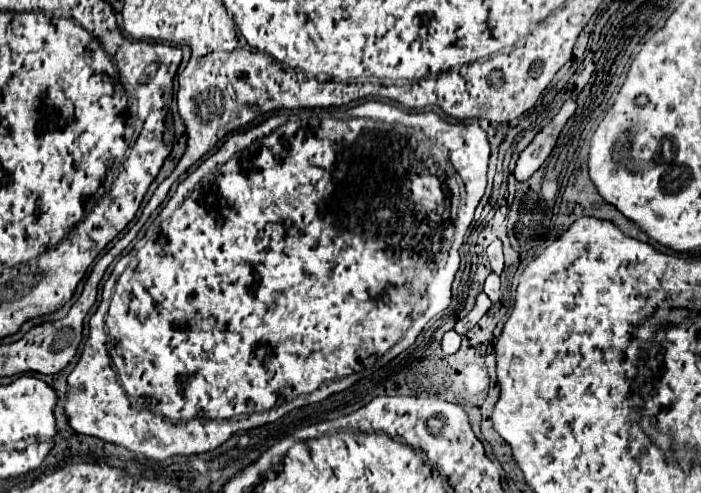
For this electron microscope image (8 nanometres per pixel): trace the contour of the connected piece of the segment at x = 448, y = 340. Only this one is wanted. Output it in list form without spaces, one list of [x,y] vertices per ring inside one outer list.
[[[448,330],[446,334],[444,334],[444,338],[442,338],[442,350],[446,352],[446,354],[454,354],[458,348],[460,348],[460,334],[456,332],[456,330]]]

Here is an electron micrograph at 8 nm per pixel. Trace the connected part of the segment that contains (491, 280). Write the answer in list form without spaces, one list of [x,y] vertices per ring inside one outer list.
[[[490,272],[490,276],[484,282],[484,292],[488,294],[488,298],[492,302],[498,302],[500,300],[500,276],[498,274]]]

